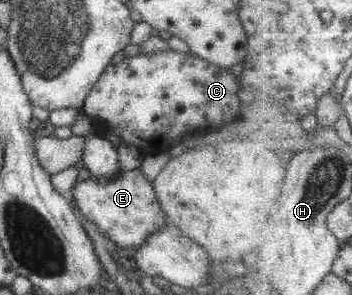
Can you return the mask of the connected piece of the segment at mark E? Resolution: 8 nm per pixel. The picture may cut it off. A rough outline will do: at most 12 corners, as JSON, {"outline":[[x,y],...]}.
{"outline":[[137,169],[75,182],[81,215],[138,248],[167,217]]}

